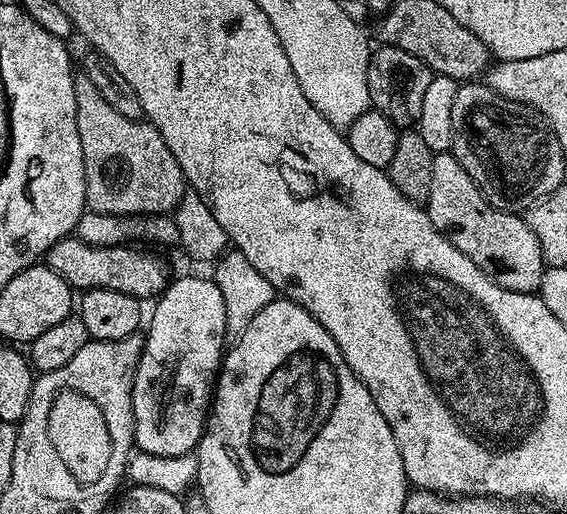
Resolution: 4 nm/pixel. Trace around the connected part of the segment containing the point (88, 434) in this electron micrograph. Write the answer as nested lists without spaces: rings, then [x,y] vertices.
[[[54,388],[50,392],[50,412],[46,412],[46,440],[50,440],[50,448],[58,452],[58,448],[70,448],[66,456],[62,456],[62,468],[69,465],[74,472],[74,480],[78,484],[98,484],[106,472],[110,472],[110,456],[114,456],[114,436],[110,436],[110,425],[105,421],[106,412],[95,408],[96,398],[79,394],[78,388]]]

